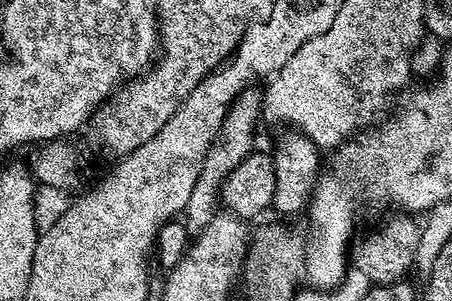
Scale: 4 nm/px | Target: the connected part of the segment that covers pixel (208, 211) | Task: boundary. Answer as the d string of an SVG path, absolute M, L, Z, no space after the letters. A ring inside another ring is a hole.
M253 86L245 88L227 109L226 118L222 122L219 146L212 149L210 158L204 160L202 164L201 174L196 185L193 186L189 202L186 203L183 211L183 223L188 235L199 235L211 222L219 208L219 192L224 181L227 180L229 173L254 149L253 132L262 117L262 93L254 88Z

